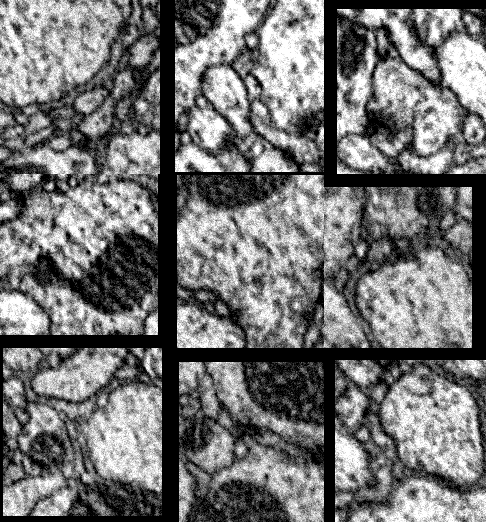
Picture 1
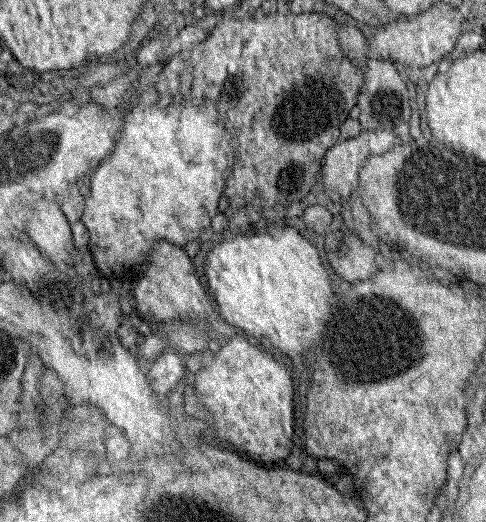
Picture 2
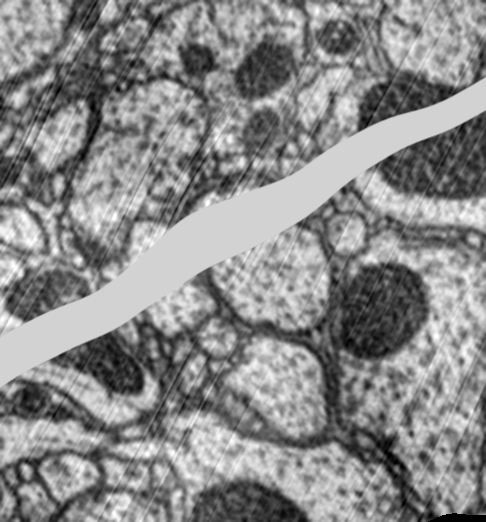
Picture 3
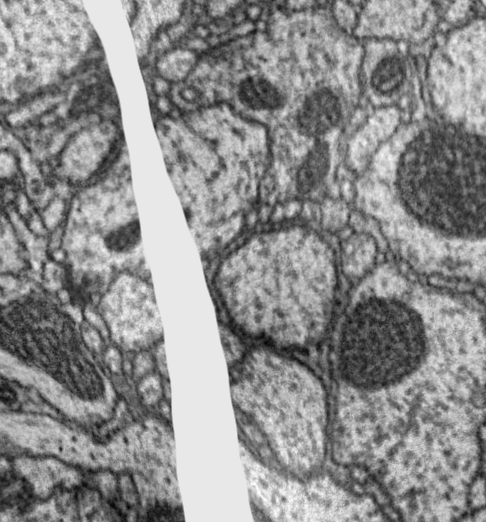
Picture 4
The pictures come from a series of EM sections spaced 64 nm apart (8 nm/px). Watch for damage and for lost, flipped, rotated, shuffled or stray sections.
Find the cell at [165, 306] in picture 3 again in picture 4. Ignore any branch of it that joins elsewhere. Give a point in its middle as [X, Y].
[134, 318]

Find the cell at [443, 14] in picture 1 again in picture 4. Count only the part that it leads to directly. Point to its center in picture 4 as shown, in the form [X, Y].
[91, 336]

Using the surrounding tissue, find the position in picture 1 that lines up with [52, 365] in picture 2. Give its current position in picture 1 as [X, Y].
[400, 59]

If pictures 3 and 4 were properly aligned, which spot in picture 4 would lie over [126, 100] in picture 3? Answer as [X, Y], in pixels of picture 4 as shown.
[180, 132]

